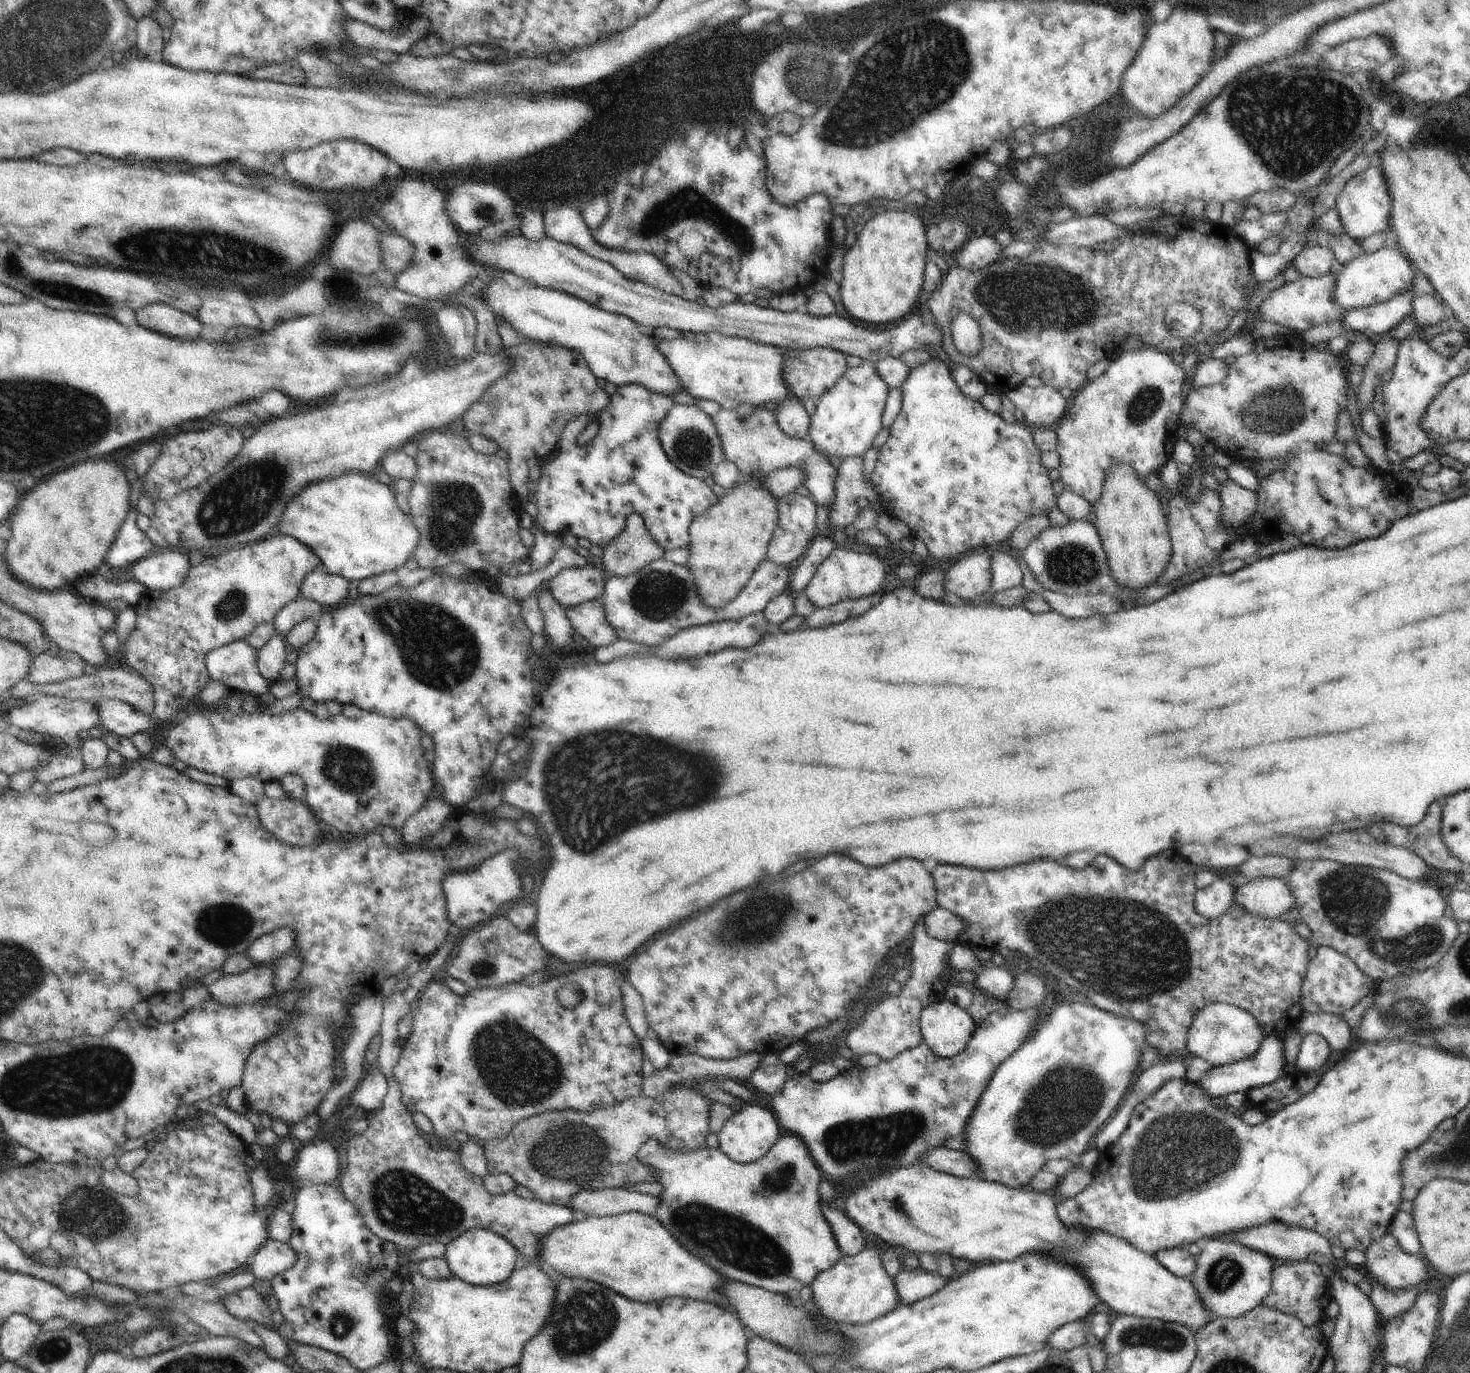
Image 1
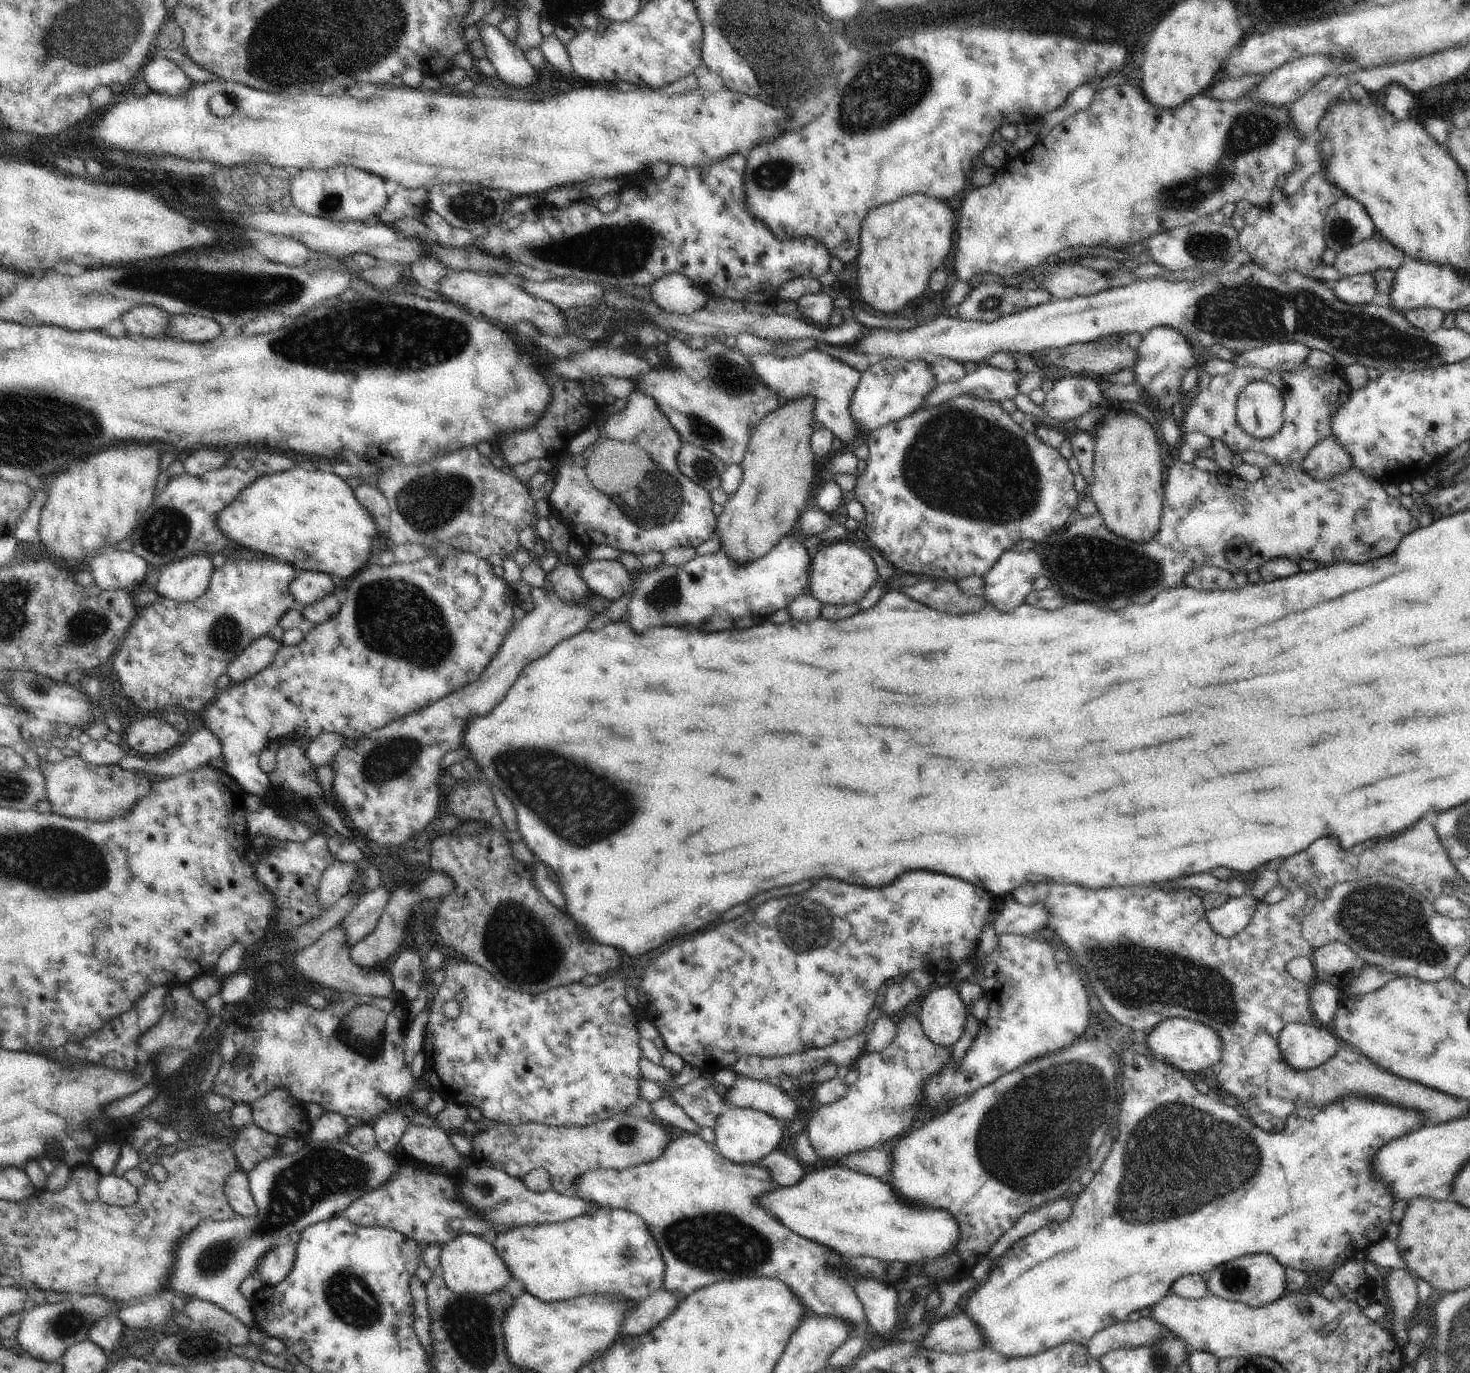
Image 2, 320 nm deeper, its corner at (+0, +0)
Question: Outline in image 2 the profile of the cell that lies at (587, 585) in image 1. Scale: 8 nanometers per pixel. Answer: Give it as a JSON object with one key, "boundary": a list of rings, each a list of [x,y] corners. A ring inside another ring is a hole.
{"boundary":[[[591,560],[580,568],[582,580],[591,594],[598,594],[608,601],[619,600],[630,589],[634,572],[626,570],[620,560]]]}

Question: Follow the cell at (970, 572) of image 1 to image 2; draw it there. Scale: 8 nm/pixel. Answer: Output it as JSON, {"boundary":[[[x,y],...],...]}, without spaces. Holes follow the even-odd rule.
{"boundary":[[[1032,550],[1028,552],[1007,551],[1002,557],[986,572],[984,579],[984,598],[988,604],[994,604],[1002,612],[1012,612],[1014,608],[1022,606],[1026,596],[1033,590],[1034,582],[1046,575],[1043,570],[1044,562],[1038,552]]]}

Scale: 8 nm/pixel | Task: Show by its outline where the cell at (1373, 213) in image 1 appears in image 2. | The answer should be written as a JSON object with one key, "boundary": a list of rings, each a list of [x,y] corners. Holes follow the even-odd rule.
{"boundary":[[[1345,195],[1329,209],[1324,226],[1326,247],[1336,254],[1373,238],[1375,227],[1358,200]]]}

